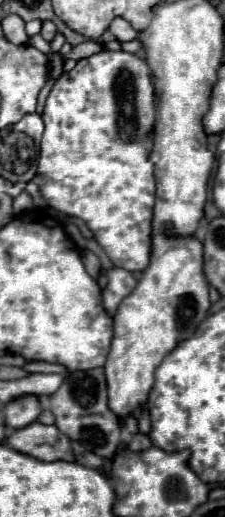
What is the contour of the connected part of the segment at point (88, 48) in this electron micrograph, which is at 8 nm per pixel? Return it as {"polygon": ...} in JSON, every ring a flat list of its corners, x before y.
{"polygon":[[85,41,79,45,73,46,68,58,79,61,80,59,87,58,93,53,97,53,101,49,101,43,95,43,95,41]]}

